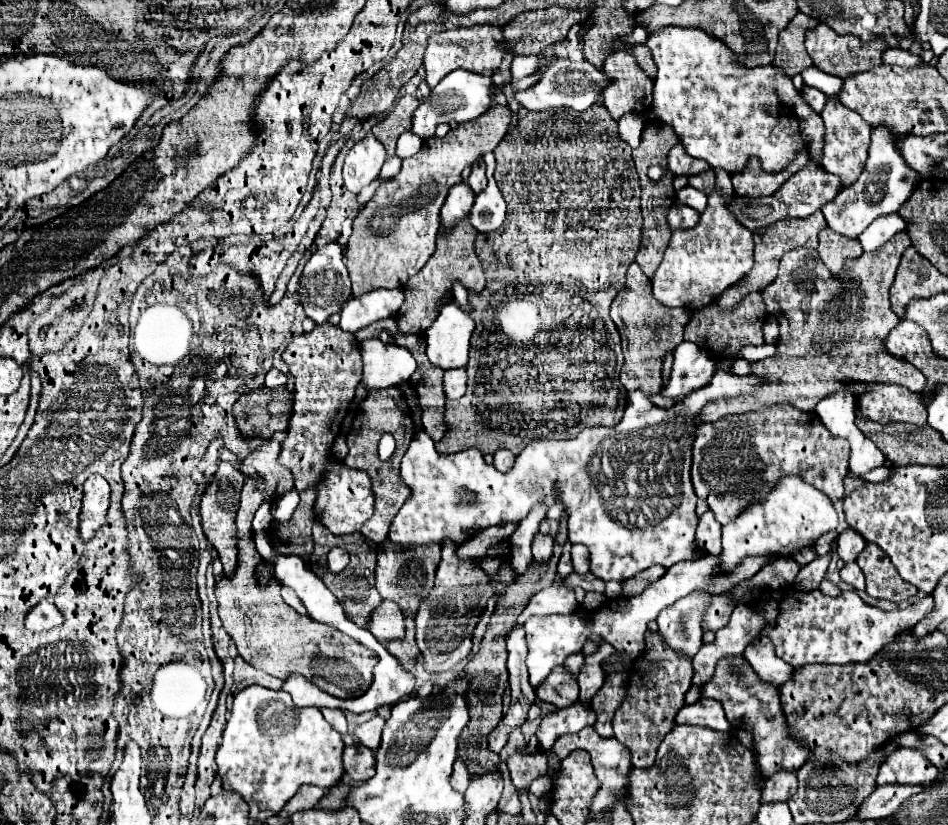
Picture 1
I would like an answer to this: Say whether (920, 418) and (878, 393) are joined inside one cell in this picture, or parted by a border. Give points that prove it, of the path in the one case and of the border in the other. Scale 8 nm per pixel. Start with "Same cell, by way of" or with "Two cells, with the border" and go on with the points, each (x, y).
Same cell, by way of (884, 390)

